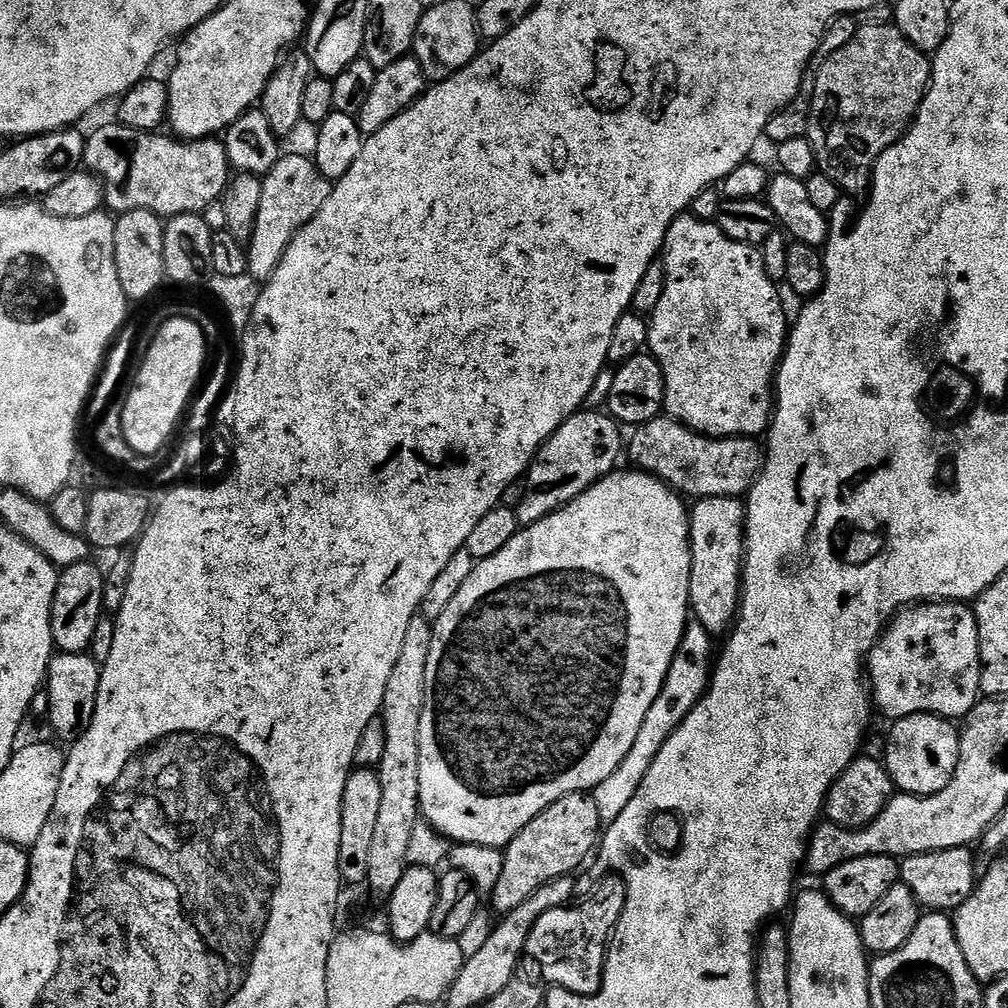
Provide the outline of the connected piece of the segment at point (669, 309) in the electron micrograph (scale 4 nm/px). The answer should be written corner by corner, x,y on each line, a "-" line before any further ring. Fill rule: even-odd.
691,214
677,216
664,239
662,249
662,263
666,270
666,290
662,290
662,298
658,306
652,311
648,320
648,347
647,351
662,366
662,374
666,382
666,394
664,395
664,412
673,416
680,424
687,428
693,428
704,436
750,436
760,438
767,433
774,415
774,385
776,382
776,370
780,367
780,359
784,357
784,349
788,343
790,325
782,312
779,302
779,290
777,281
766,274
764,265
764,253
759,247
742,242
734,242
734,238
726,238
724,231
713,221
699,220

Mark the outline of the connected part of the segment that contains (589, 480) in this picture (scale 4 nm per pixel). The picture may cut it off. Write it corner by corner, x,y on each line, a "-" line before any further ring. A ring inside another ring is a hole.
607,411
575,412
550,439
541,446
532,464
523,477
524,493
522,502
515,508
521,526
527,526
557,512
563,504
570,503
578,494
594,486
604,476
611,474
622,460
621,425
608,415

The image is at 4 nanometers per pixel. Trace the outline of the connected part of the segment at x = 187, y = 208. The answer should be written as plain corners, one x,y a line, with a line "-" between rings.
119,122
87,133
83,167
100,177
105,205
113,213
150,210
161,218
203,214
206,206
217,203
228,189
230,165
219,139
182,140
172,134
160,135
164,134
130,130

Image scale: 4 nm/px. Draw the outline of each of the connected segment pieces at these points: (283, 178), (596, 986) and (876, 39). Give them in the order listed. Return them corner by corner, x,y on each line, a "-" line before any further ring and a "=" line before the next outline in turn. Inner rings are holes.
281,155
280,161
262,178
262,203
258,205
258,218
254,222
254,234
246,241
248,250
247,275
257,282
270,279
284,251
290,246
294,234
326,206
333,181
327,180
318,170
315,159
308,156
=
618,874
605,876
608,877
599,882
592,896
580,904
555,908
542,914
527,936
524,953
541,964
543,977
551,987
579,996
596,996
601,990
612,932
628,897
625,882
=
888,23
868,24
865,28
864,25
857,27
854,38
850,38
850,42
846,42
846,46
842,46
842,50
838,50
834,55
827,57
823,63
824,65
816,72
816,85
812,88
812,96
810,95
812,113
810,114
810,126
806,138
810,142
810,146
814,146
817,169
827,174
840,187
841,193
848,195
849,192
852,196
862,195
861,197
863,197
869,191
872,183
872,169
876,167
878,158
882,158
882,154
887,148
894,146
903,138
913,120
916,119
916,112
924,100
924,93
928,90
929,82
932,81
932,61
925,53
919,52
895,26

